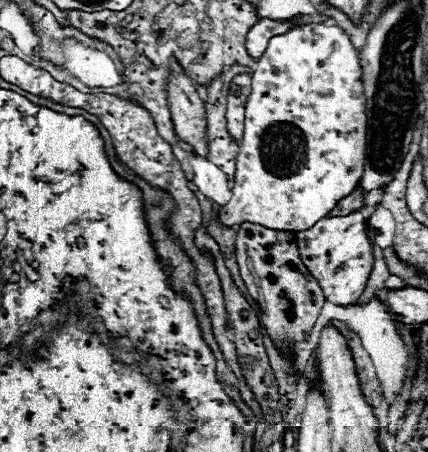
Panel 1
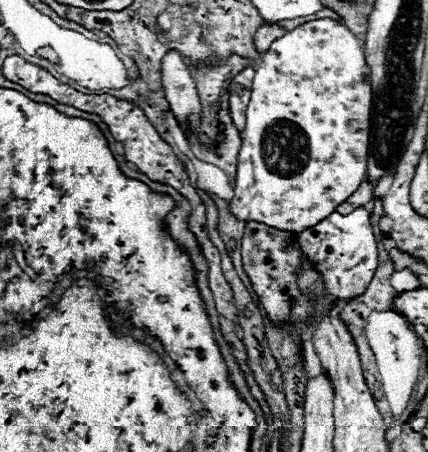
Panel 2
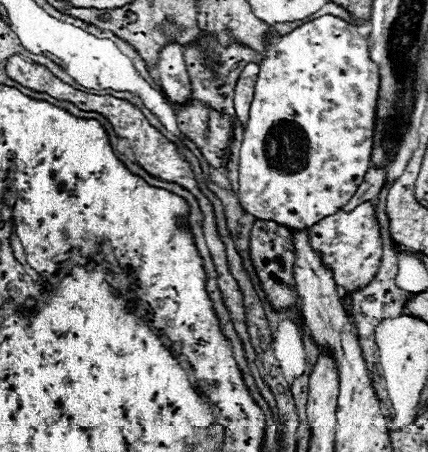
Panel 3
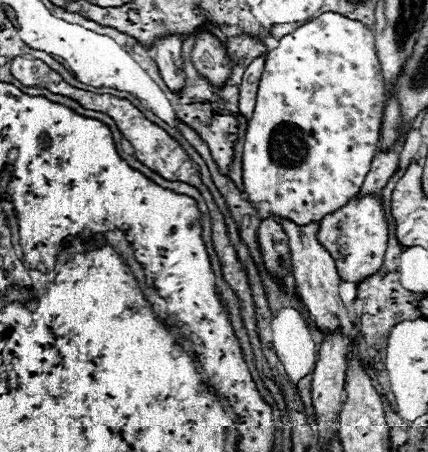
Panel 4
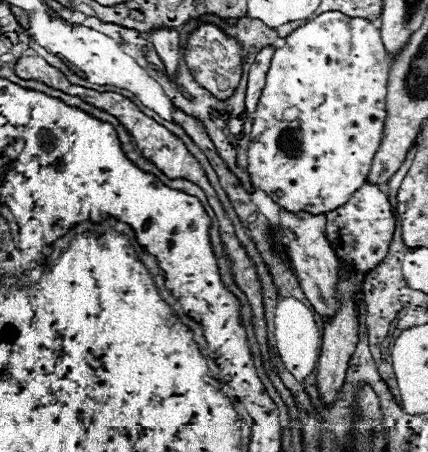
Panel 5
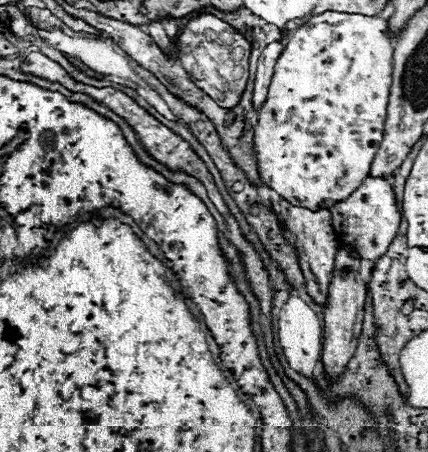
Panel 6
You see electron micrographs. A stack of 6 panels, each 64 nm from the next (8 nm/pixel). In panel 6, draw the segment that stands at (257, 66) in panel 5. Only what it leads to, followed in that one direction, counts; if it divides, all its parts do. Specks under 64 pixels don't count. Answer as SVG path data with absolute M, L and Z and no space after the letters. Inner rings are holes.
M272 42L262 52L262 56L258 60L256 78L254 78L254 106L260 106L266 100L266 94L268 94L268 88L270 88L270 82L274 76L274 66L276 66L282 50L284 50L282 42Z

